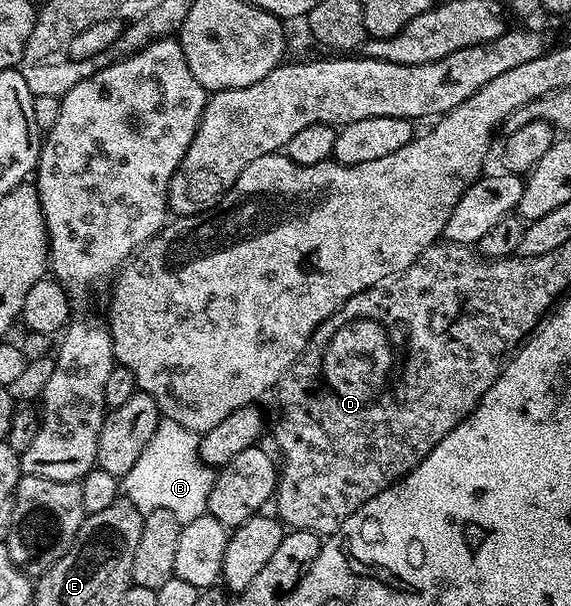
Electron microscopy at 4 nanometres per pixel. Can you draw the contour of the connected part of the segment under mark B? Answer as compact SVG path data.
M162 419L134 462L134 467L122 479L122 493L138 507L142 514L150 511L170 511L174 519L182 523L205 516L208 511L208 496L214 480L213 466L200 460L201 434L190 431L178 423Z

